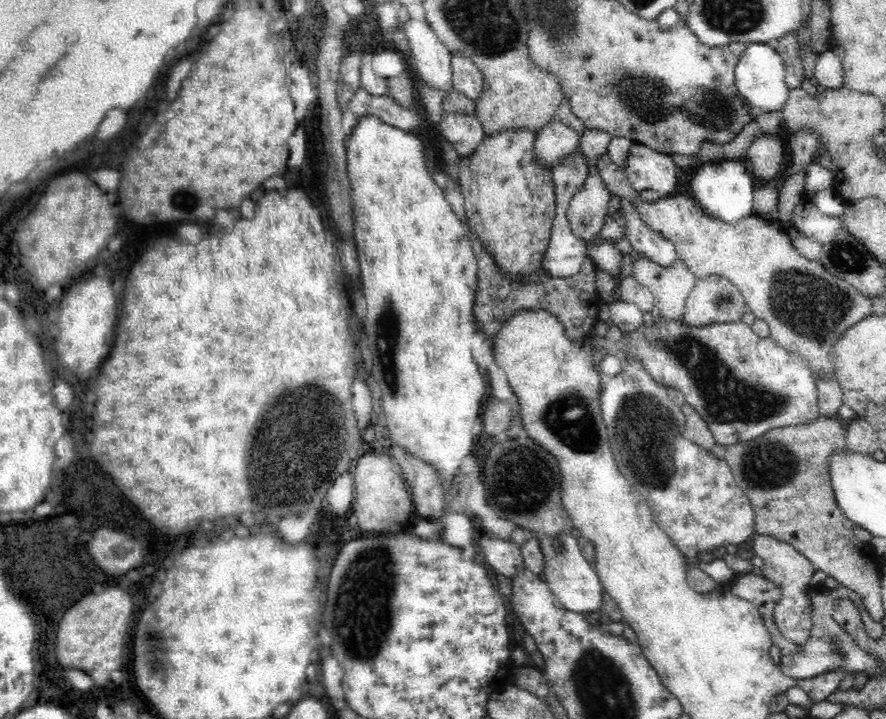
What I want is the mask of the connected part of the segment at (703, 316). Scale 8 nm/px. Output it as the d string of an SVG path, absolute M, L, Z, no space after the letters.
M722 276L698 278L682 318L688 326L706 326L714 322L742 322L746 314L746 298L730 280Z

